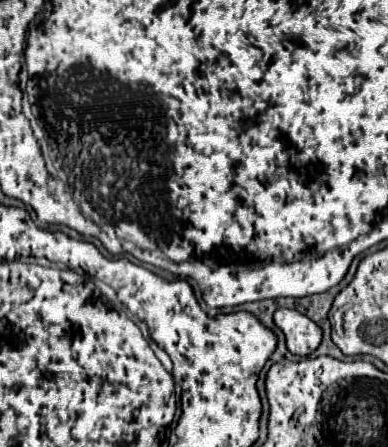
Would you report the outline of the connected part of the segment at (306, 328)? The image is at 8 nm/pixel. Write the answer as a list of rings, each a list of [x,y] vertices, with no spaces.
[[[278,309],[274,313],[274,323],[284,331],[286,345],[292,355],[308,357],[322,343],[322,329],[294,309]]]

